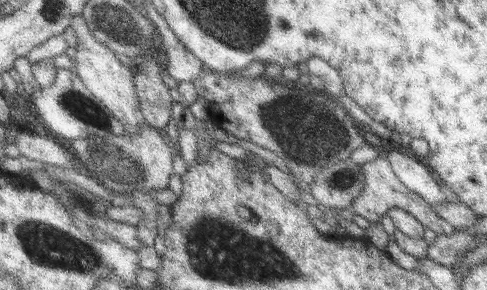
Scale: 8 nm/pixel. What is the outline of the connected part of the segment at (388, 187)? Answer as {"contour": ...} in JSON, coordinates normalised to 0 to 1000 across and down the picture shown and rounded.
{"contour":[[[776,534],[776,545],[743,566],[739,583],[743,583],[743,610],[747,610],[747,641],[743,641],[743,662],[735,662],[735,672],[727,676],[727,686],[719,697],[717,721],[723,738],[739,741],[739,748],[745,748],[756,766],[780,766],[793,748],[795,728],[801,717],[813,717],[844,741],[854,762],[867,772],[867,783],[883,790],[893,810],[928,810],[932,803],[934,790],[926,776],[920,776],[912,755],[903,755],[899,741],[893,741],[883,703],[867,693],[846,659],[838,659],[813,617],[795,559],[795,545]]]}

